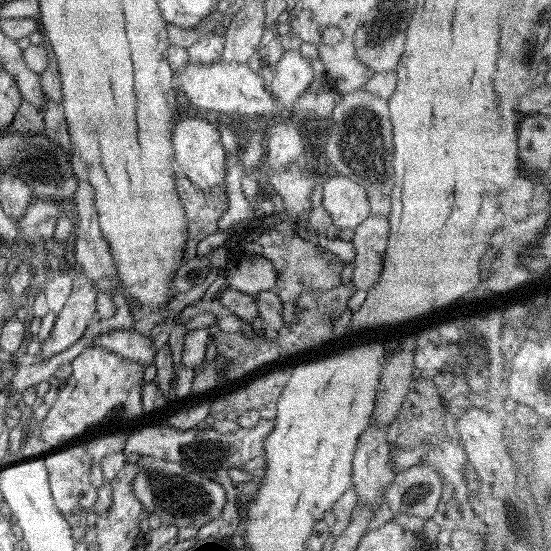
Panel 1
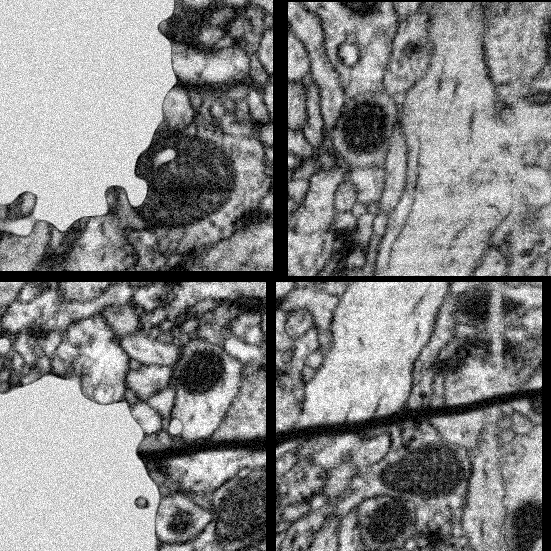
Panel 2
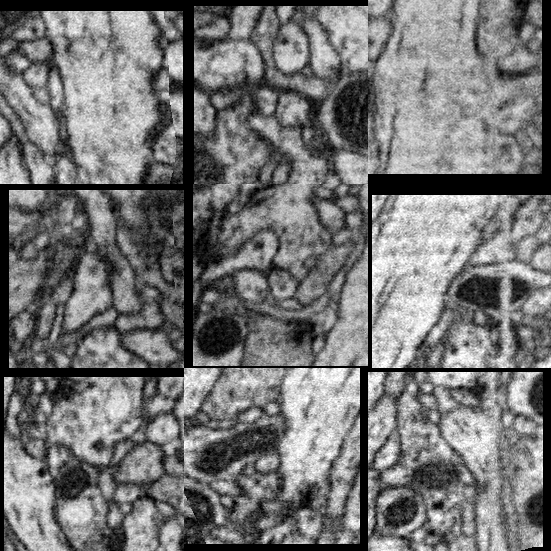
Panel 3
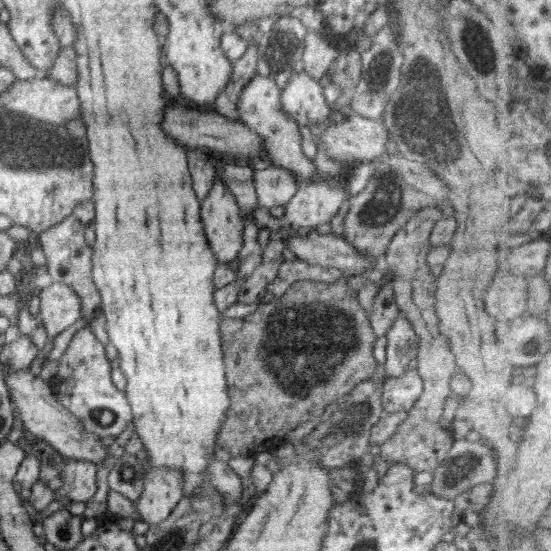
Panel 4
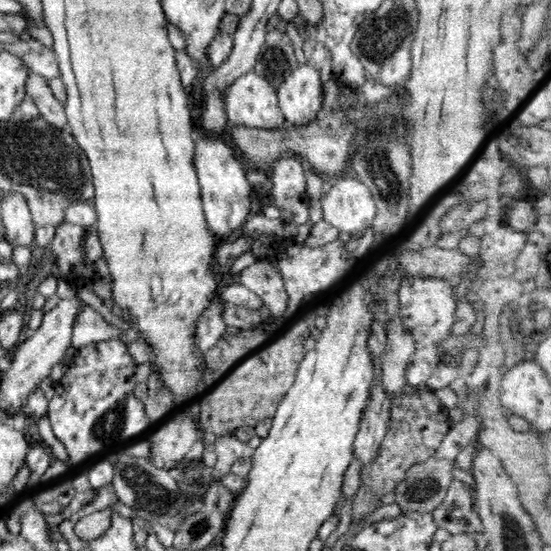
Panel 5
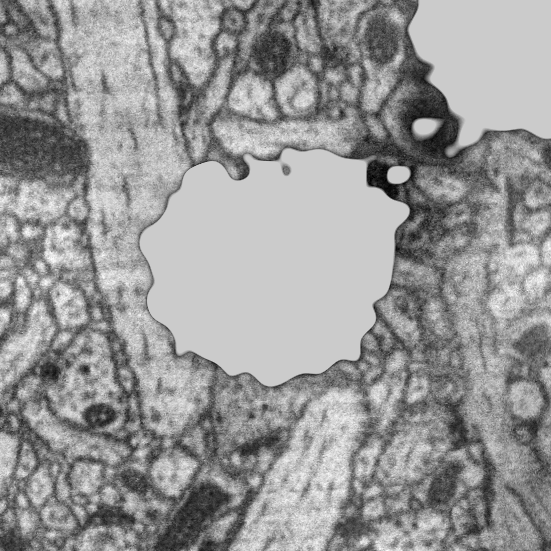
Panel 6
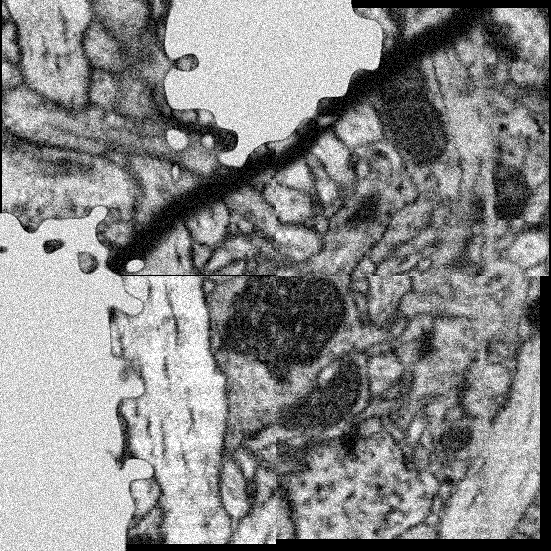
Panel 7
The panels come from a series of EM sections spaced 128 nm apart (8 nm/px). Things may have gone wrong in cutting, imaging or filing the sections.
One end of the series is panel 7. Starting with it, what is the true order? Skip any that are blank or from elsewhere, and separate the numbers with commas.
7, 4, 6, 5, 1, 3, 2

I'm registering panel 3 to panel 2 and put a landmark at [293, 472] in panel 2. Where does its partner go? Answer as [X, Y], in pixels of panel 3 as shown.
[297, 462]

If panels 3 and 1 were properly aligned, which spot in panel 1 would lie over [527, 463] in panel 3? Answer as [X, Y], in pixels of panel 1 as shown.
[531, 453]

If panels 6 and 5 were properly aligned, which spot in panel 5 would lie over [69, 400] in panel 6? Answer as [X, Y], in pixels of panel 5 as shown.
[80, 414]

